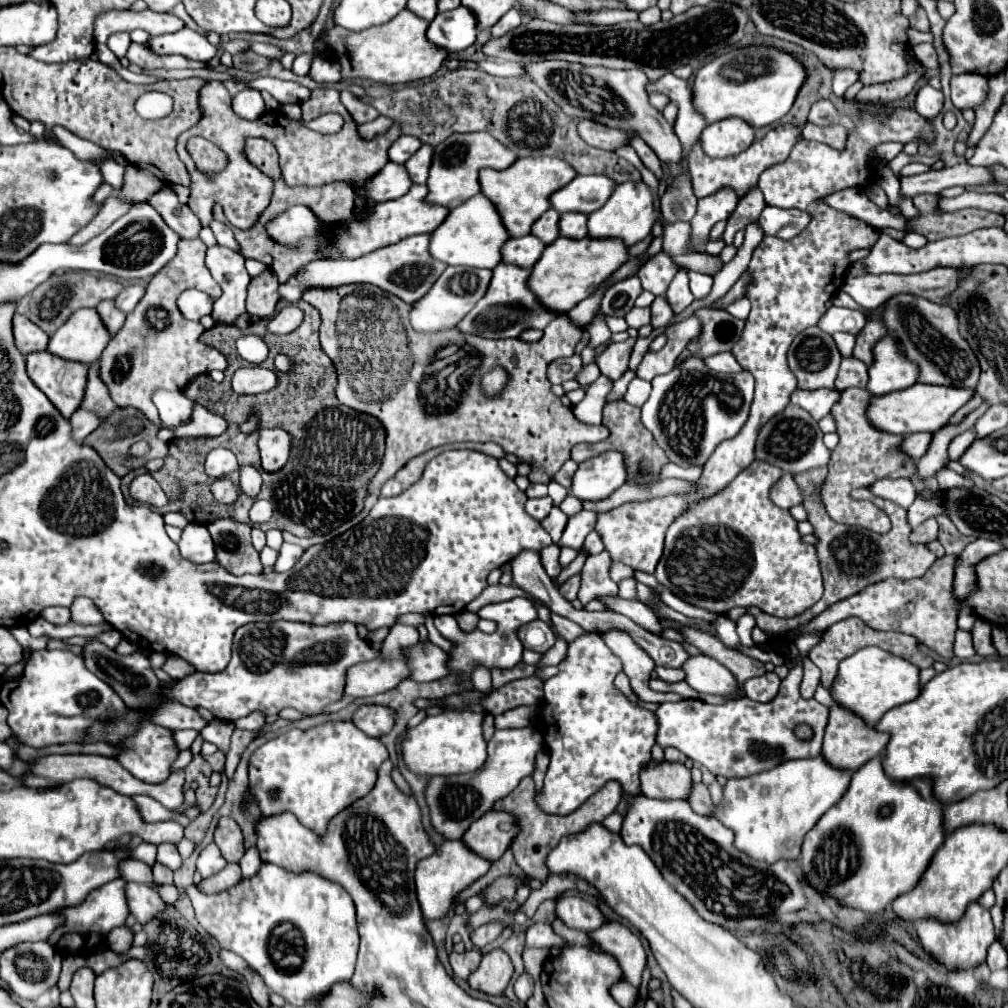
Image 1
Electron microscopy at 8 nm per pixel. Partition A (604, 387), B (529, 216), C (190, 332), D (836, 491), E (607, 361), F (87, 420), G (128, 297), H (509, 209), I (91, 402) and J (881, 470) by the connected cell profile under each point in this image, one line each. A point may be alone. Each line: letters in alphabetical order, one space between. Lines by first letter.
A
B H
C
D J
E
F
G
I

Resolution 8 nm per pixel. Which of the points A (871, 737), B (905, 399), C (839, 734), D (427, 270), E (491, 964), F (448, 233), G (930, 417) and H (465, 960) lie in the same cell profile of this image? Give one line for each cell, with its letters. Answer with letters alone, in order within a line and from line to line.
A C
B G
D
E
F
H

